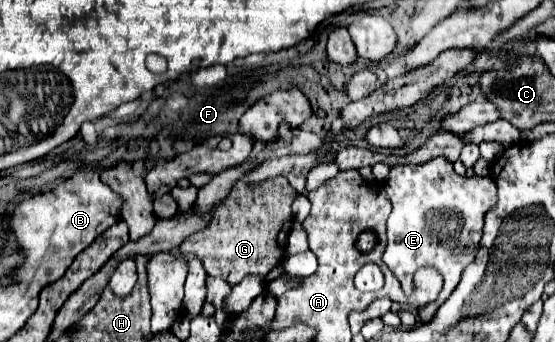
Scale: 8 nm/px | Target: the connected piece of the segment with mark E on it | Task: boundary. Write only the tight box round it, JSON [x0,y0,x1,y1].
[382,158,498,322]

